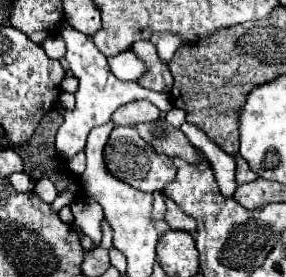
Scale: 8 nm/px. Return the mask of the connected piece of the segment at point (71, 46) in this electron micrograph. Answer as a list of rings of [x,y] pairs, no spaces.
[[[66,27],[62,31],[62,39],[66,43],[66,63],[68,63],[68,69],[78,77],[80,81],[80,87],[76,91],[76,107],[74,111],[66,111],[64,115],[64,123],[60,125],[58,133],[56,133],[56,149],[62,157],[66,159],[72,159],[78,151],[82,151],[86,147],[86,137],[90,133],[90,129],[98,127],[98,125],[106,125],[110,119],[112,119],[112,113],[120,107],[120,105],[126,105],[126,103],[132,103],[132,101],[140,101],[140,99],[146,99],[150,103],[154,103],[160,111],[168,113],[172,109],[170,105],[170,95],[168,93],[156,93],[156,91],[150,91],[134,81],[118,81],[112,73],[110,73],[110,67],[106,63],[106,57],[102,53],[98,53],[96,45],[92,43],[92,39],[88,35],[82,35],[80,31],[74,31],[72,27]]]

